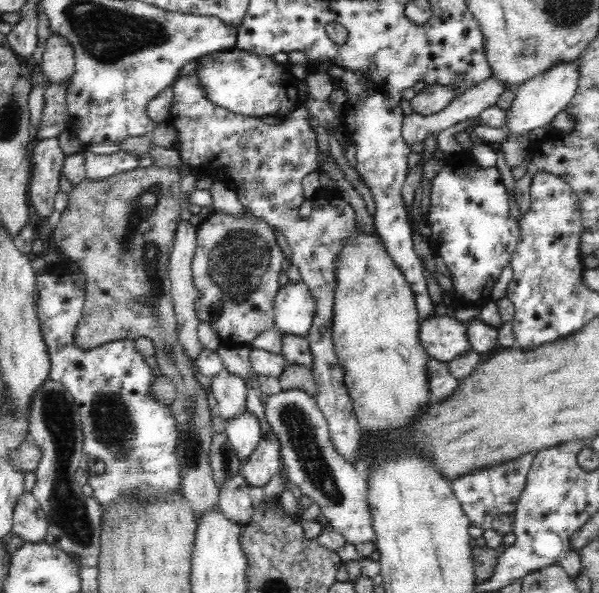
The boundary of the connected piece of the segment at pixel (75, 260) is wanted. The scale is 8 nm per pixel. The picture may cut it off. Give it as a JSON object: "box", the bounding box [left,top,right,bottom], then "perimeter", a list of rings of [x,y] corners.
{"box":[52,165,219,524],"perimeter":[[[174,165],[157,167],[136,167],[131,171],[117,174],[98,182],[85,177],[71,191],[67,191],[68,201],[61,221],[52,232],[52,241],[57,251],[70,263],[70,269],[85,274],[86,300],[82,317],[78,321],[74,342],[83,350],[91,349],[103,343],[119,340],[151,339],[156,347],[155,359],[158,373],[168,377],[176,387],[176,396],[170,405],[176,419],[178,431],[177,461],[182,477],[182,491],[194,511],[194,520],[198,524],[200,517],[212,505],[219,501],[219,490],[209,472],[207,451],[211,443],[211,415],[207,394],[193,378],[193,364],[185,356],[177,337],[176,313],[172,294],[172,281],[168,270],[169,255],[173,247],[175,230],[178,227],[181,201],[179,200],[179,181],[181,168]]]}

